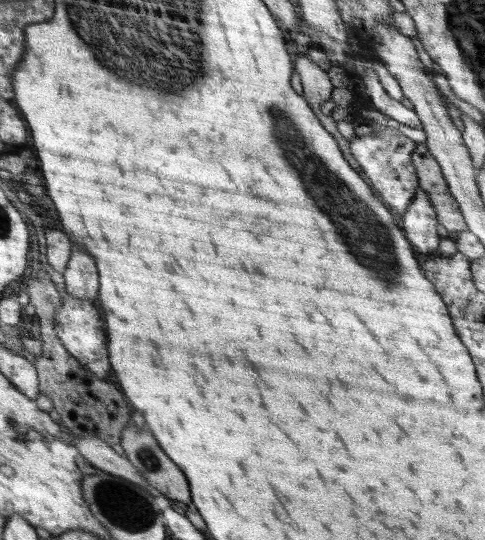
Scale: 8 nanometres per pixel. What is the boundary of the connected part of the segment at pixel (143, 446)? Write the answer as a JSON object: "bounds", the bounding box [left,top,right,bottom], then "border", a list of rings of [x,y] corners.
{"bounds":[120,423,191,504],"border":[[[135,423],[127,425],[127,432],[123,432],[120,445],[124,448],[127,460],[143,474],[153,488],[167,498],[191,504],[190,483],[185,473],[165,453],[158,443],[158,439],[148,428],[139,428]]]}

